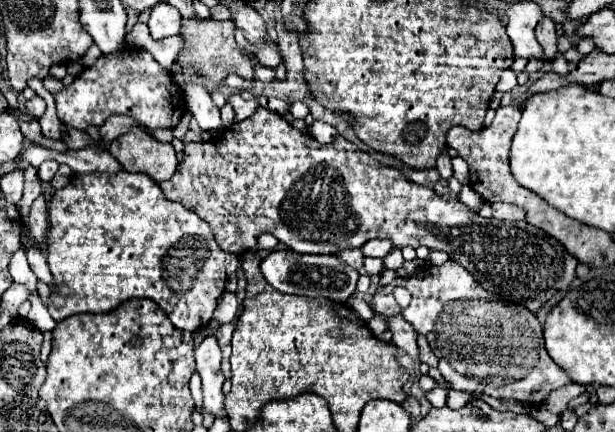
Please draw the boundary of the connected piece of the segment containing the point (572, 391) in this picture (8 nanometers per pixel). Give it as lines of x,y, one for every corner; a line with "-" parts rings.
569,383
569,385
561,387
561,389
551,391
549,397
543,401
543,407
545,407
547,411
559,415
559,413
563,413
563,411
567,409
567,403
569,403
571,399
575,399
577,395
581,395
581,393
585,393
585,385

